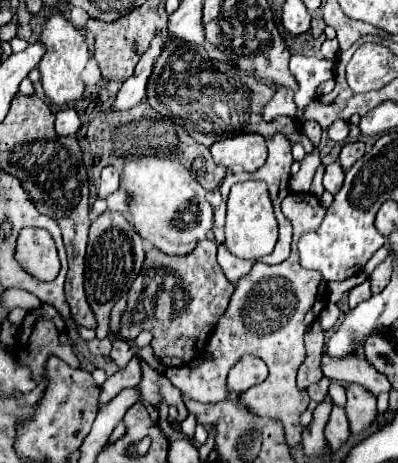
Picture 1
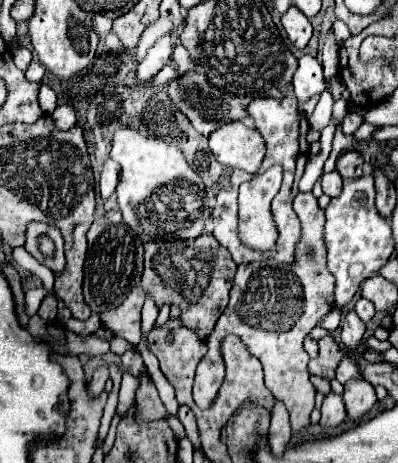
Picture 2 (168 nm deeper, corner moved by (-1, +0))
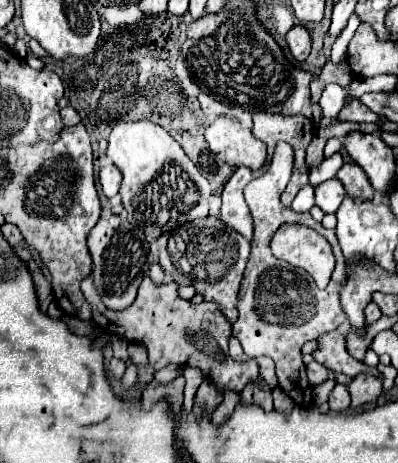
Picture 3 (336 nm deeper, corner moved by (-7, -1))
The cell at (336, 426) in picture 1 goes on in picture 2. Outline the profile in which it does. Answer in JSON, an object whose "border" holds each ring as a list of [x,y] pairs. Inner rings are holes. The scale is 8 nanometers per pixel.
{"border":[[[330,392],[324,398],[324,404],[322,404],[320,410],[322,410],[322,418],[320,418],[322,428],[336,428],[346,420],[346,408],[344,408],[340,394]]]}

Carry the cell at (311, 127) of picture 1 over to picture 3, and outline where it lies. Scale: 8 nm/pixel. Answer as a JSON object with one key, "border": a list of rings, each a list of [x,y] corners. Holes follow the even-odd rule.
{"border":[[[342,59],[340,63],[332,63],[332,61],[326,61],[326,65],[322,67],[322,73],[310,83],[310,89],[312,89],[312,101],[318,101],[324,87],[329,83],[336,83],[341,87],[344,87],[354,79],[346,59]]]}

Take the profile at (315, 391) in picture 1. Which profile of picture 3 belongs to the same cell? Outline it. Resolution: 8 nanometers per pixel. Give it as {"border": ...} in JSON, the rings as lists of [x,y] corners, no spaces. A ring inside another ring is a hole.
{"border":[[[312,361],[310,365],[308,365],[308,381],[310,381],[310,385],[320,385],[320,383],[324,383],[326,381],[326,375],[328,375],[328,369],[324,367],[324,365],[320,365],[320,363],[316,363],[316,361]]]}

